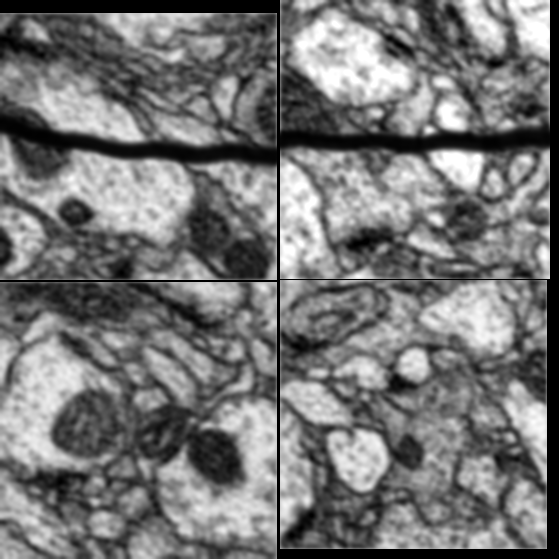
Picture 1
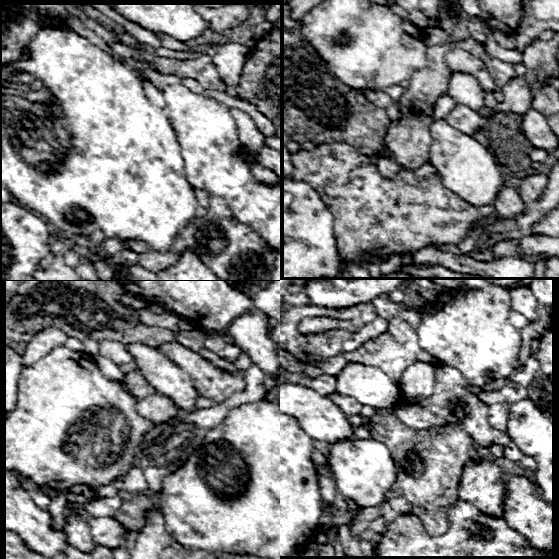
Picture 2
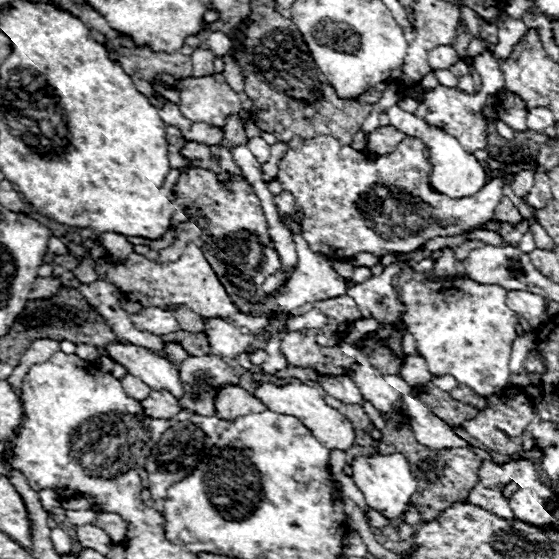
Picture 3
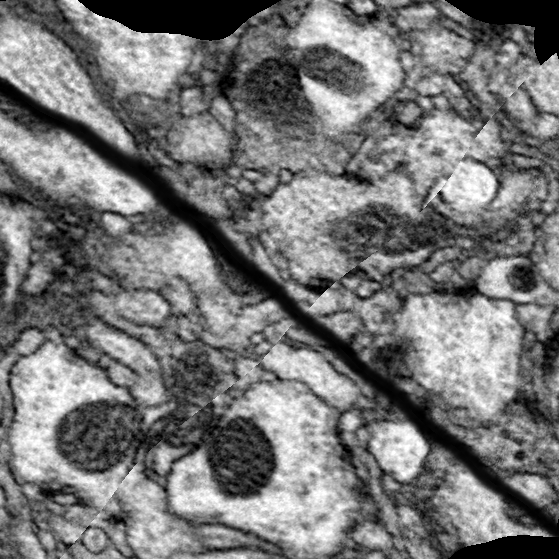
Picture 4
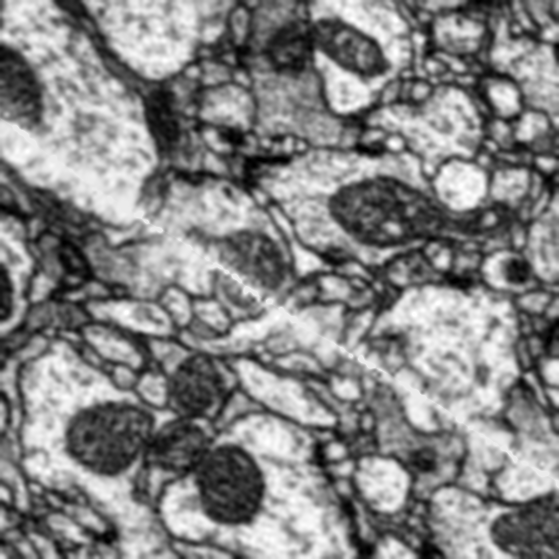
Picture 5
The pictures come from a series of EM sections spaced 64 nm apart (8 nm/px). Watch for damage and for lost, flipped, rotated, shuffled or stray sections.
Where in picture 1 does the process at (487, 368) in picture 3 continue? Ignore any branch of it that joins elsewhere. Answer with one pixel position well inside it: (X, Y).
(486, 325)

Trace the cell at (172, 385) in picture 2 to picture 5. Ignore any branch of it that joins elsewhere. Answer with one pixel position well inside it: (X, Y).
(108, 343)

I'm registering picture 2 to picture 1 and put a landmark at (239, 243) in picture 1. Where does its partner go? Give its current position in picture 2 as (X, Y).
(242, 253)

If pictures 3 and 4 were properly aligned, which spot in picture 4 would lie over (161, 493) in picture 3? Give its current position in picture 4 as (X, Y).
(165, 467)

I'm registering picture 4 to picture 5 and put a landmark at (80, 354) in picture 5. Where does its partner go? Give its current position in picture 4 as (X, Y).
(73, 349)

